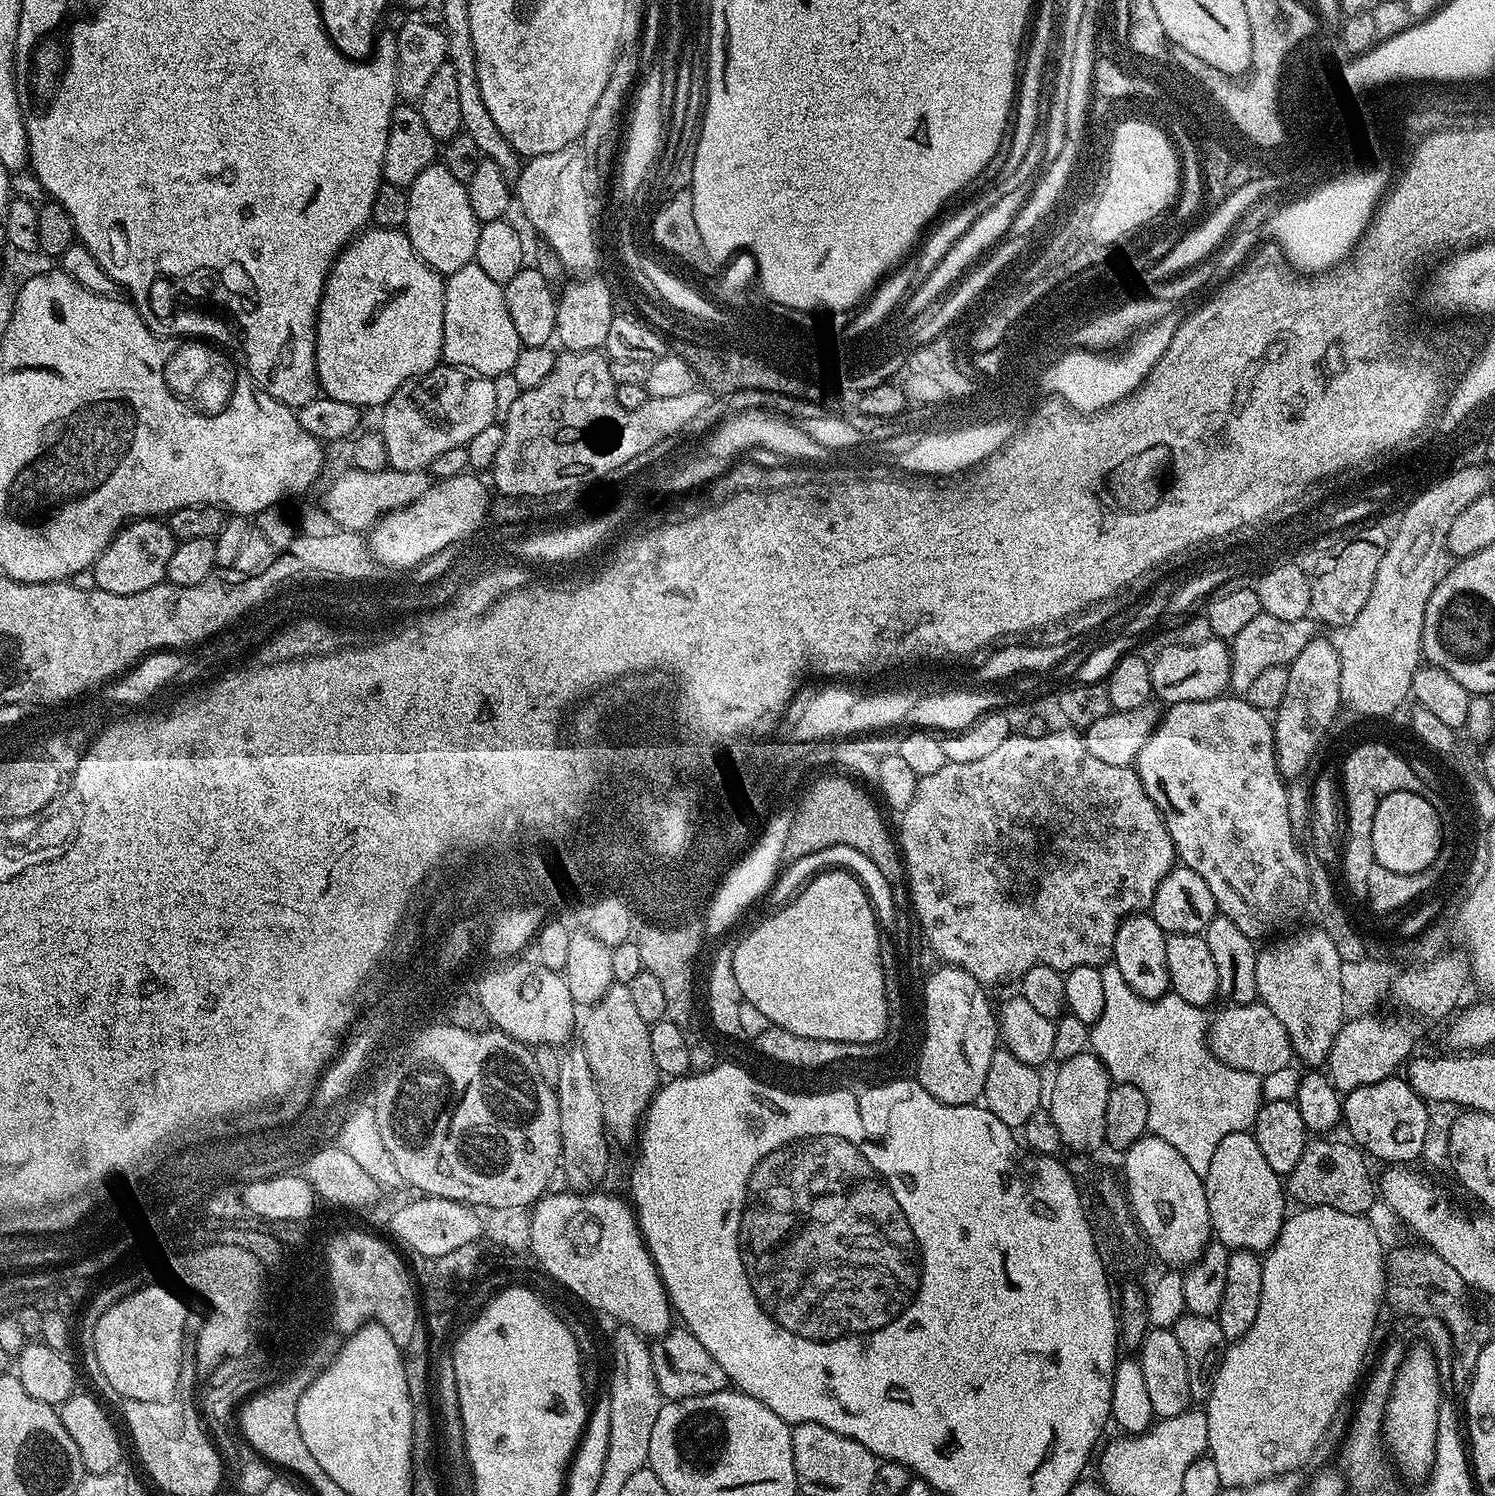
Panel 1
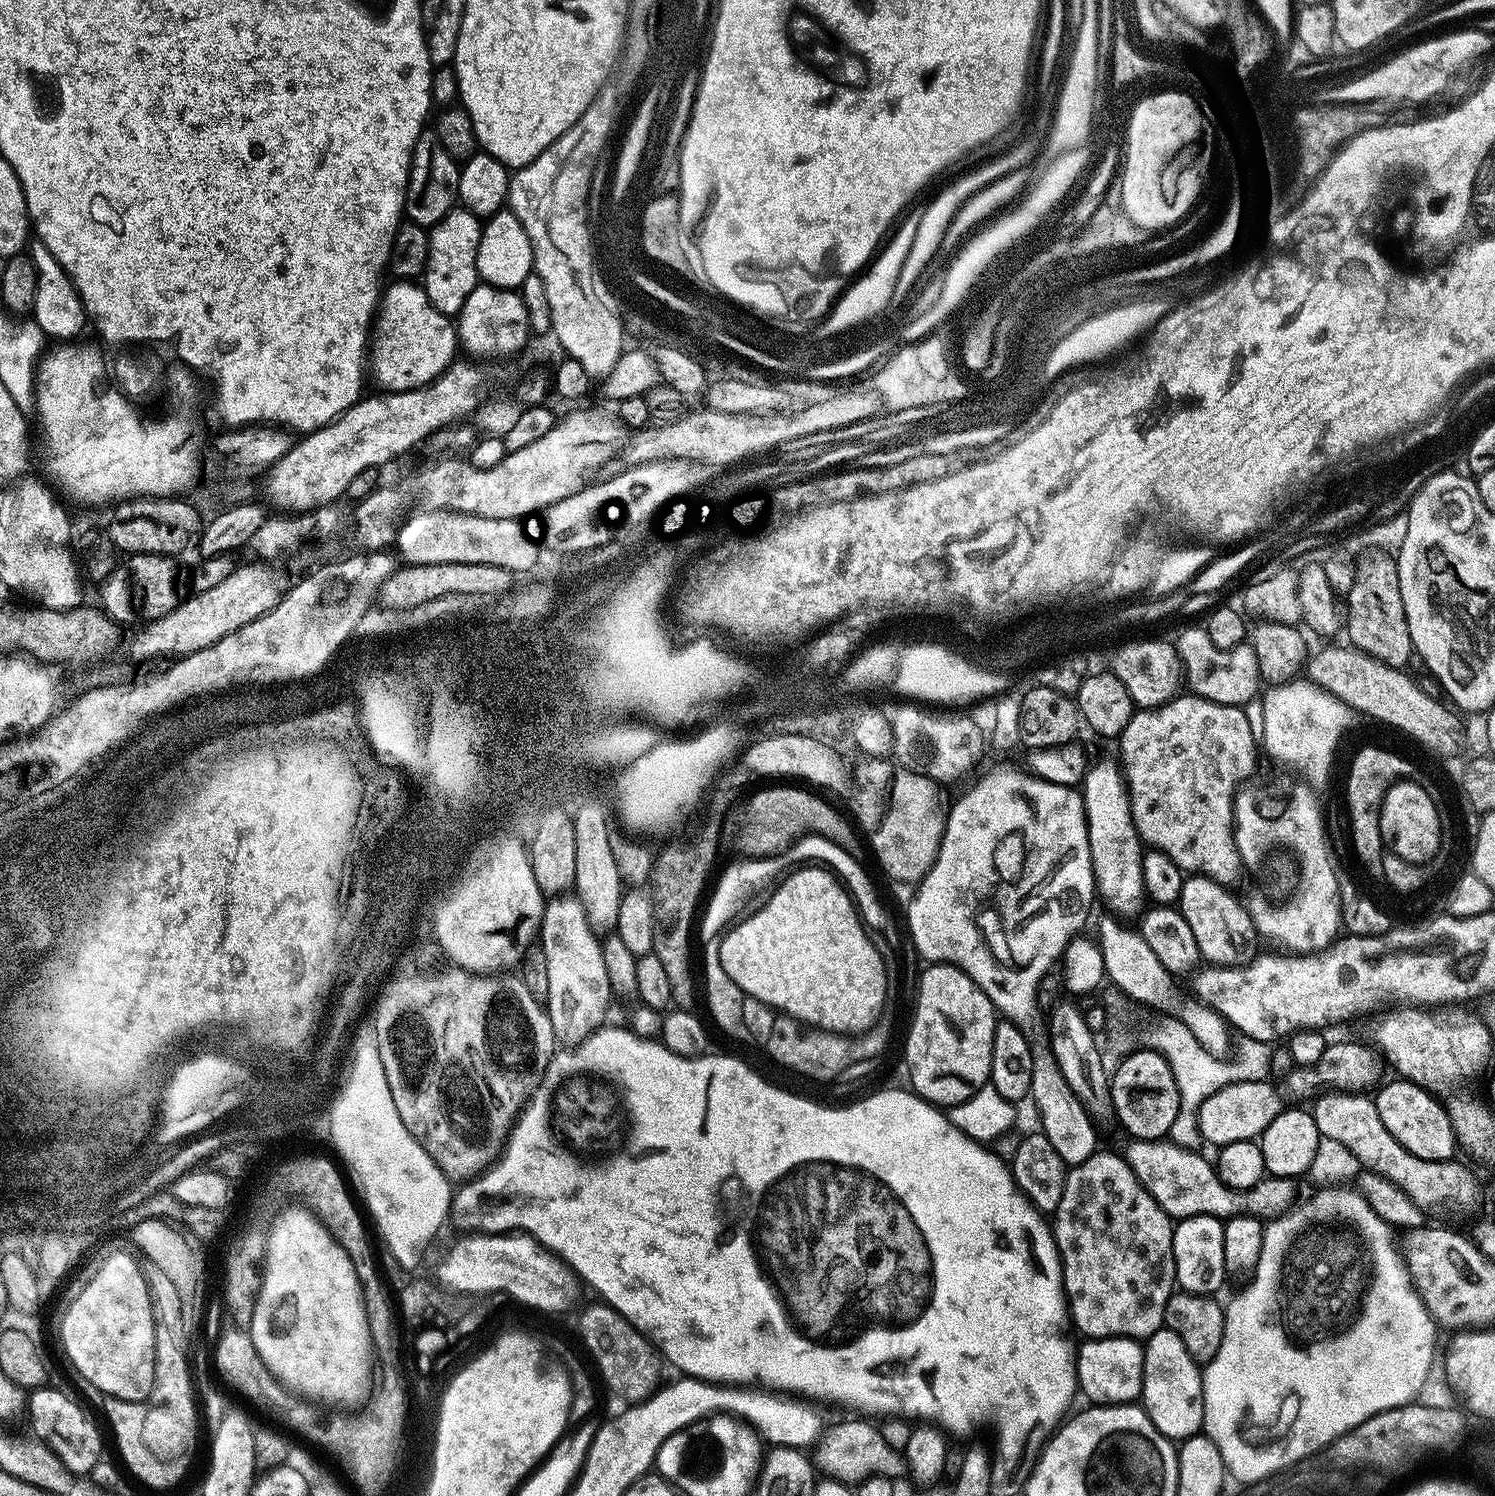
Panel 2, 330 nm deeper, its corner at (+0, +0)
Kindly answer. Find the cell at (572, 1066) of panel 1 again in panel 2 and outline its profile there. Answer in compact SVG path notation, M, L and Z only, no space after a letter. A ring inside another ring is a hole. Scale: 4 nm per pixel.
M561 894L545 903L538 947L546 954L550 982L546 1011L550 1026L561 1045L580 1044L607 1021L604 1019L608 1016L608 1003L613 1003L614 997L610 977L606 974L606 962L602 958L601 937L590 926L579 898Z

